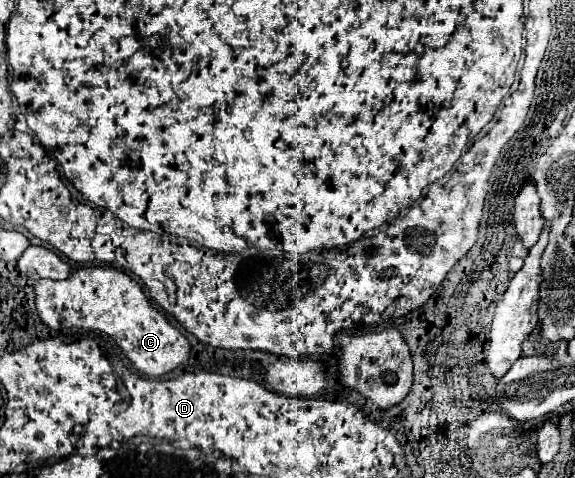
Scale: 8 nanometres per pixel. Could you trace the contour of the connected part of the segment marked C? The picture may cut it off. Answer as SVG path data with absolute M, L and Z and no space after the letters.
M87 266L73 270L67 280L37 280L35 294L37 314L45 326L51 330L79 328L109 334L143 376L163 376L189 358L187 338L149 304L141 286L117 268Z

